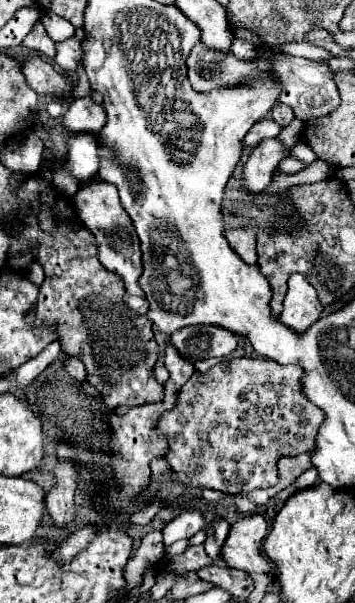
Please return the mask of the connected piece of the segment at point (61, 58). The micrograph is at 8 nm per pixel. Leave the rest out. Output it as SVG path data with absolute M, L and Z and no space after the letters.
M73 35L61 43L57 43L57 55L55 63L67 71L75 71L77 63L81 61L81 45L79 39Z

